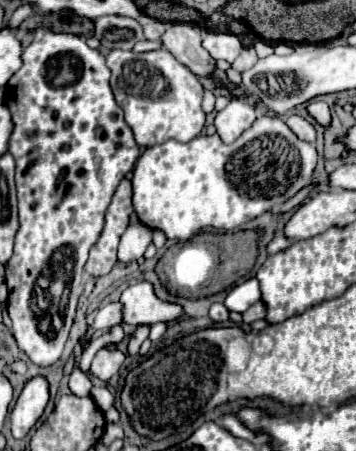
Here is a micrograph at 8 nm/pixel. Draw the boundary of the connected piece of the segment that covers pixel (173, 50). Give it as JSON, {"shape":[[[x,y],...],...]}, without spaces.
{"shape":[[[176,22],[162,34],[164,48],[196,76],[212,76],[214,60],[202,48],[202,34],[198,24]]]}

